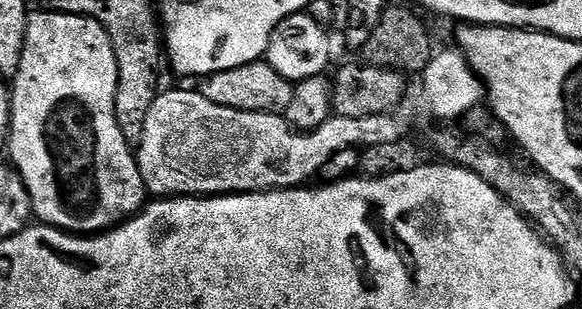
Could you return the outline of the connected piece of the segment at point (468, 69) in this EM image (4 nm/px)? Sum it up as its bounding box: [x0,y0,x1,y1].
[135,50,483,197]

